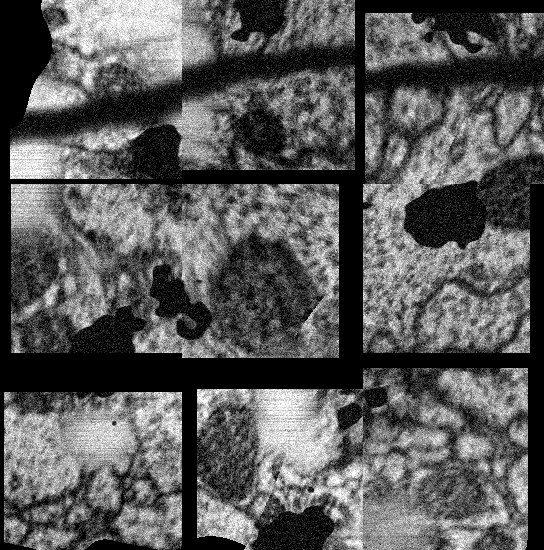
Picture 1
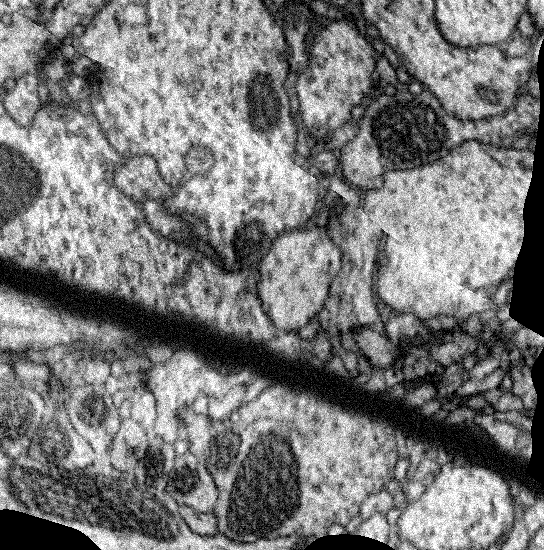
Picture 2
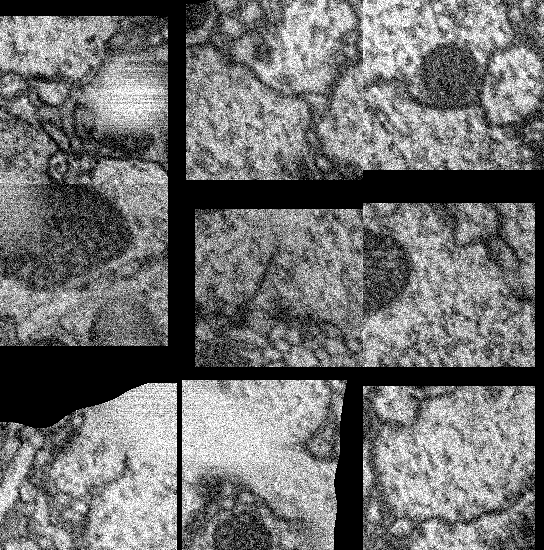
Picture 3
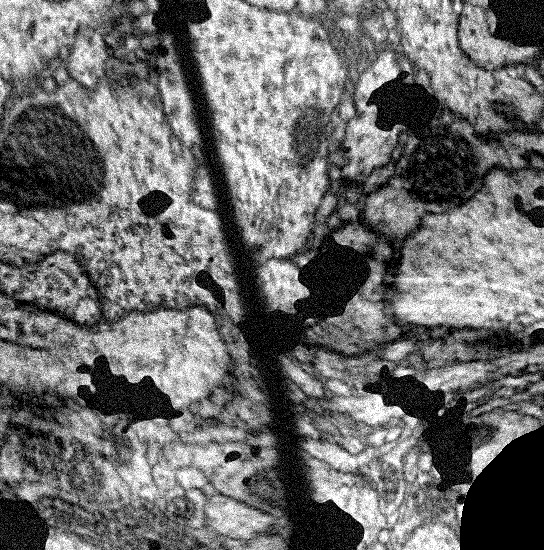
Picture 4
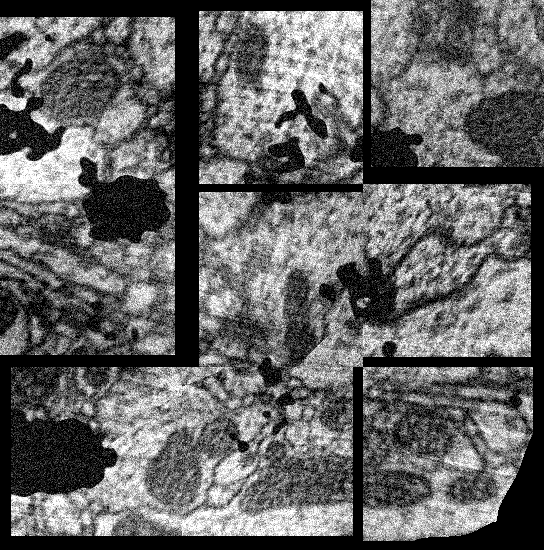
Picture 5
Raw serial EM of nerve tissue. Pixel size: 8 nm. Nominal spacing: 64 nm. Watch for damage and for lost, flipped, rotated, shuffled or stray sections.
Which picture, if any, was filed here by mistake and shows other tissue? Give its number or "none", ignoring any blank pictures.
none

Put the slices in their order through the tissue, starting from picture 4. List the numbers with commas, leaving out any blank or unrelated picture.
4, 5, 2, 1, 3

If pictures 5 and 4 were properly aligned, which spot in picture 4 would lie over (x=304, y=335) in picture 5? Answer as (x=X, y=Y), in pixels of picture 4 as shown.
(x=243, y=373)

